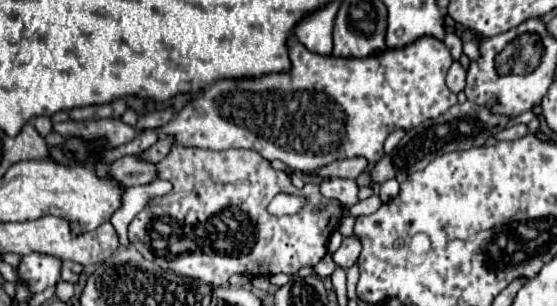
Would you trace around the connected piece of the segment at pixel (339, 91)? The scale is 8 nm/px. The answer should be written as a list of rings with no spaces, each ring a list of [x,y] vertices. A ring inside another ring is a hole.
[[[290,37],[288,39],[288,51],[290,51],[290,59],[292,59],[292,71],[290,73],[270,73],[270,75],[264,75],[264,77],[260,77],[260,79],[224,79],[224,81],[216,81],[216,83],[212,83],[212,85],[208,85],[204,91],[202,91],[202,95],[198,97],[198,99],[194,99],[192,103],[188,103],[180,113],[178,113],[178,117],[174,119],[174,121],[170,121],[168,125],[164,125],[162,129],[156,129],[156,131],[162,131],[162,133],[172,133],[174,137],[176,137],[176,145],[184,145],[184,147],[202,147],[202,149],[212,149],[212,151],[224,151],[224,149],[256,149],[264,159],[268,159],[268,161],[274,161],[274,159],[278,159],[278,161],[282,161],[282,163],[286,163],[288,167],[292,167],[292,169],[296,169],[296,171],[302,171],[302,173],[308,173],[308,171],[314,171],[314,169],[318,169],[318,167],[324,167],[324,165],[328,165],[328,163],[332,163],[332,161],[338,161],[338,159],[350,159],[350,157],[364,157],[364,159],[368,159],[370,163],[376,163],[380,157],[382,157],[382,151],[384,151],[384,141],[386,141],[386,137],[388,137],[388,133],[392,133],[394,129],[414,129],[414,127],[418,127],[422,121],[426,121],[426,119],[436,119],[436,117],[440,117],[446,109],[450,109],[454,103],[456,103],[456,95],[446,87],[446,73],[448,73],[448,67],[452,65],[452,57],[450,57],[450,51],[448,51],[448,47],[444,45],[444,41],[440,41],[440,39],[434,39],[434,37],[420,37],[418,41],[414,41],[414,43],[410,43],[410,47],[402,47],[402,49],[386,49],[386,51],[382,51],[380,55],[374,55],[374,57],[368,57],[368,59],[344,59],[344,57],[332,57],[332,55],[318,55],[318,53],[312,53],[312,51],[308,51],[302,43],[298,43],[298,39],[296,37]]]

